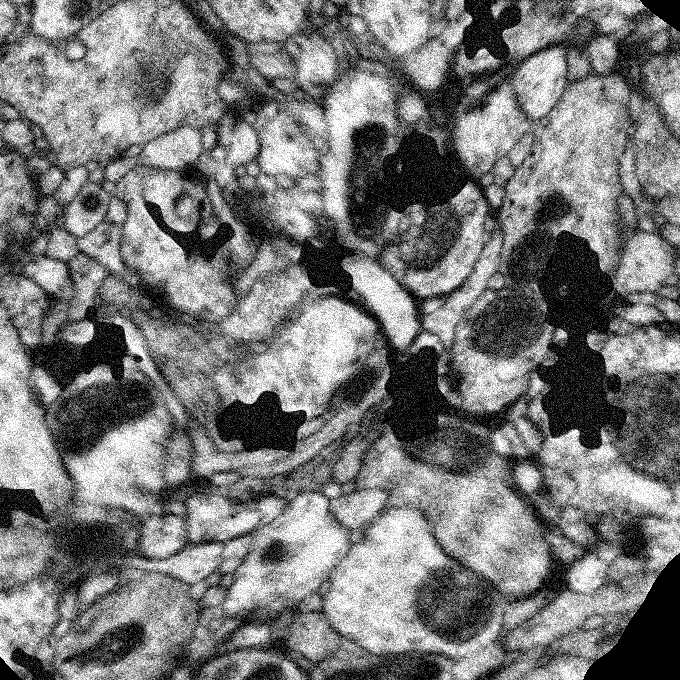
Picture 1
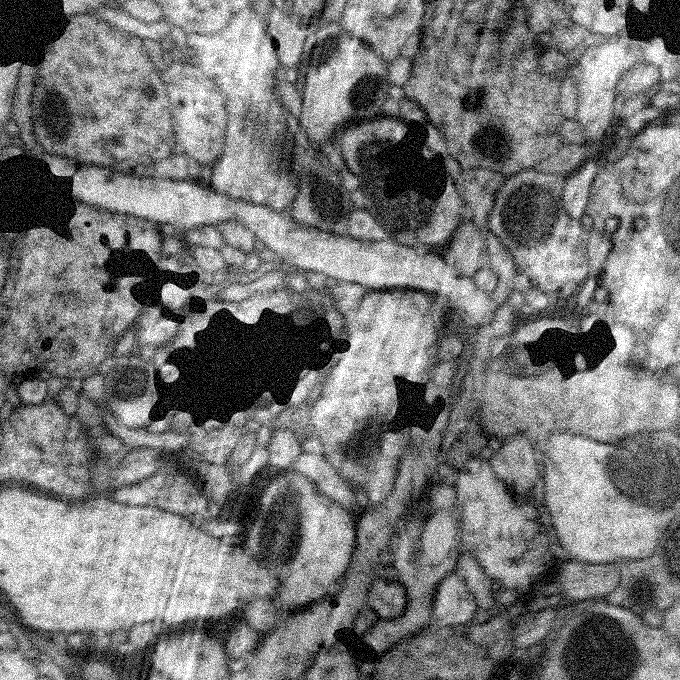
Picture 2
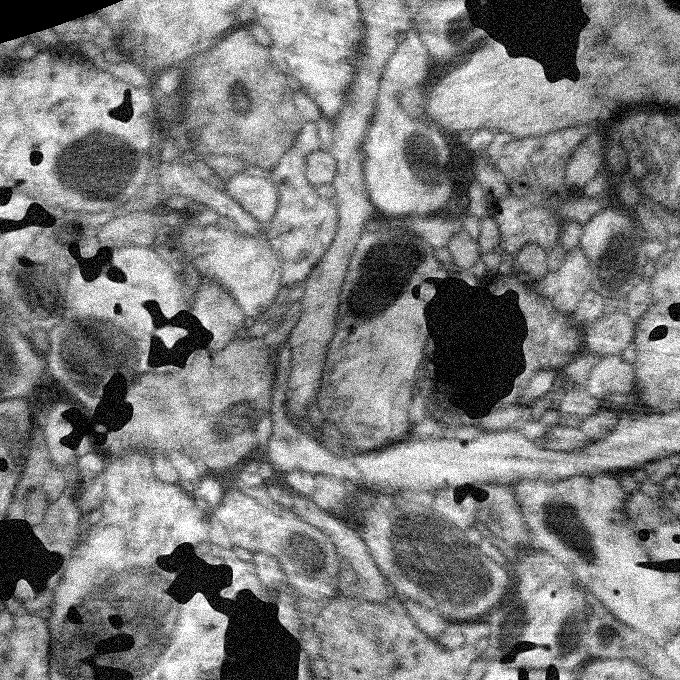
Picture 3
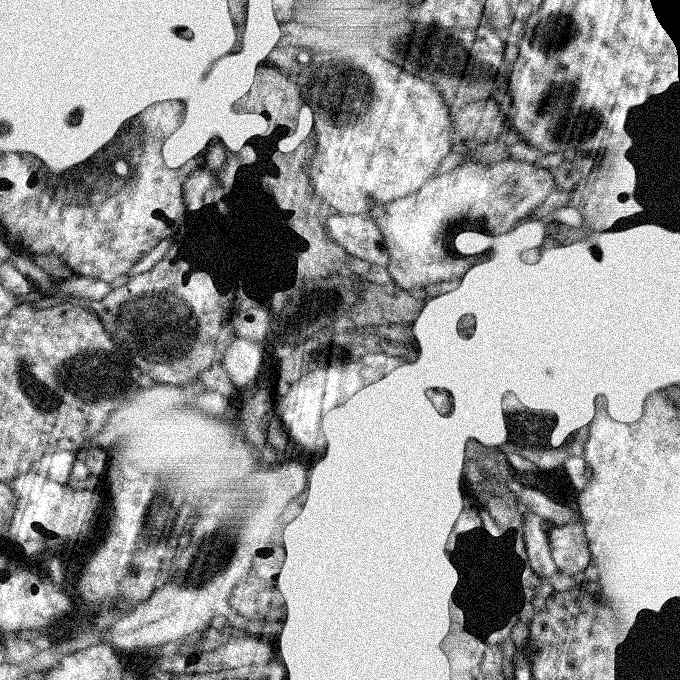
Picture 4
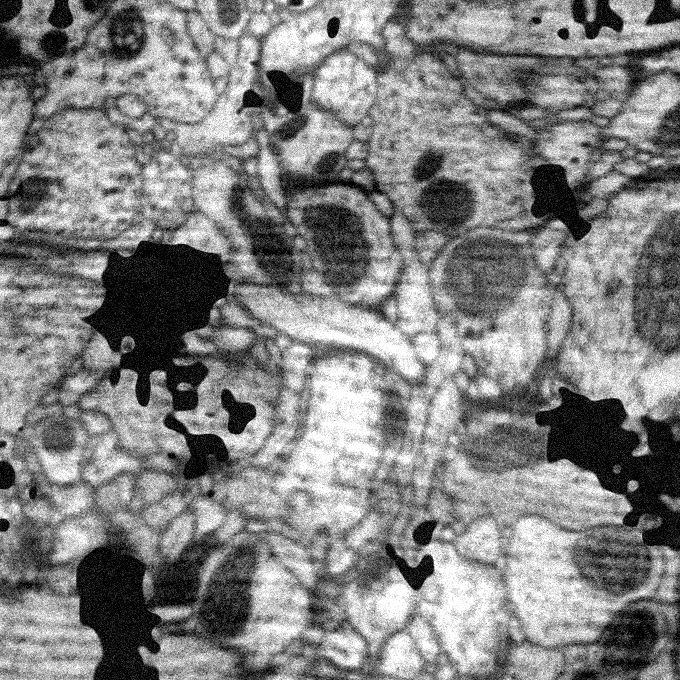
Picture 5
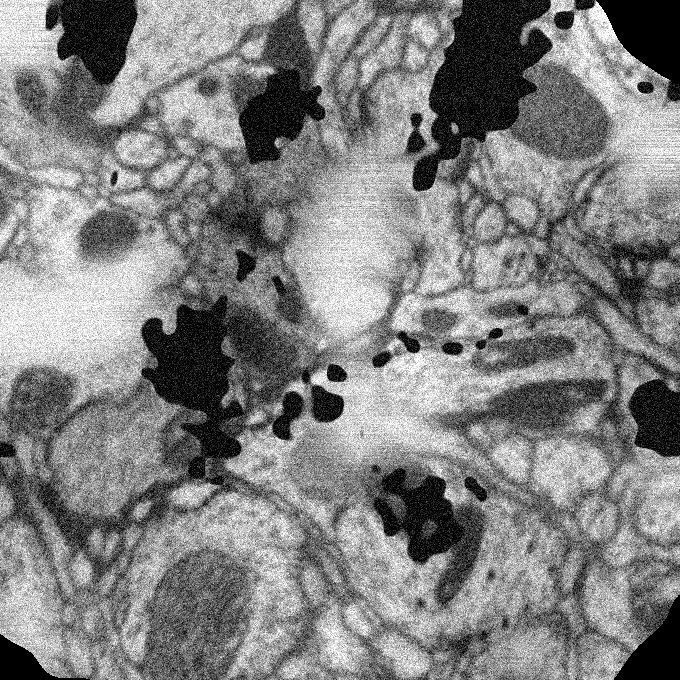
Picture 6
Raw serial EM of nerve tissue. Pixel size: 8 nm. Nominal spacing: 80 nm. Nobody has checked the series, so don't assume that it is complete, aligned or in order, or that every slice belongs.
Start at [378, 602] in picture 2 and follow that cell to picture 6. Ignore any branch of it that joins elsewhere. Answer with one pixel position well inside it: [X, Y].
[134, 148]

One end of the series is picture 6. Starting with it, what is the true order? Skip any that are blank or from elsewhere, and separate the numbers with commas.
6, 4, 1, 5, 2, 3

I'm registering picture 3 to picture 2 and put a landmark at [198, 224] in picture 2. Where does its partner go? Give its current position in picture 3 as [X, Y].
[605, 433]

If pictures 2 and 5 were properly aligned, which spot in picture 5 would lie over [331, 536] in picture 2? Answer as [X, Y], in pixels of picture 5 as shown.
[279, 601]

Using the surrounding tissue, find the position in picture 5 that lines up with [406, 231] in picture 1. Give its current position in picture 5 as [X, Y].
[309, 256]

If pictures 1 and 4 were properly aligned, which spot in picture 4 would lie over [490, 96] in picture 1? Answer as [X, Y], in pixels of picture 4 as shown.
[41, 546]

